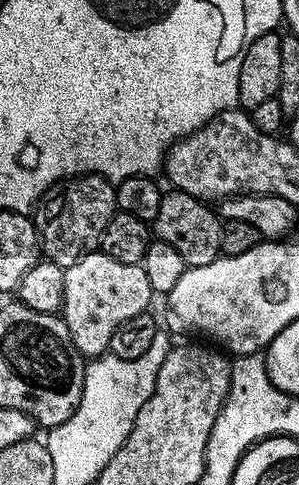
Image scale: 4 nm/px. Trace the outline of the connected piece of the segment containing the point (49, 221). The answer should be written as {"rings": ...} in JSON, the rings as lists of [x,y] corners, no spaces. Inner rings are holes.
{"rings":[[[81,175],[51,185],[34,209],[43,256],[67,267],[78,263],[78,259],[88,253],[97,252],[106,231],[106,223],[110,223],[117,211],[116,190],[107,177]]]}

